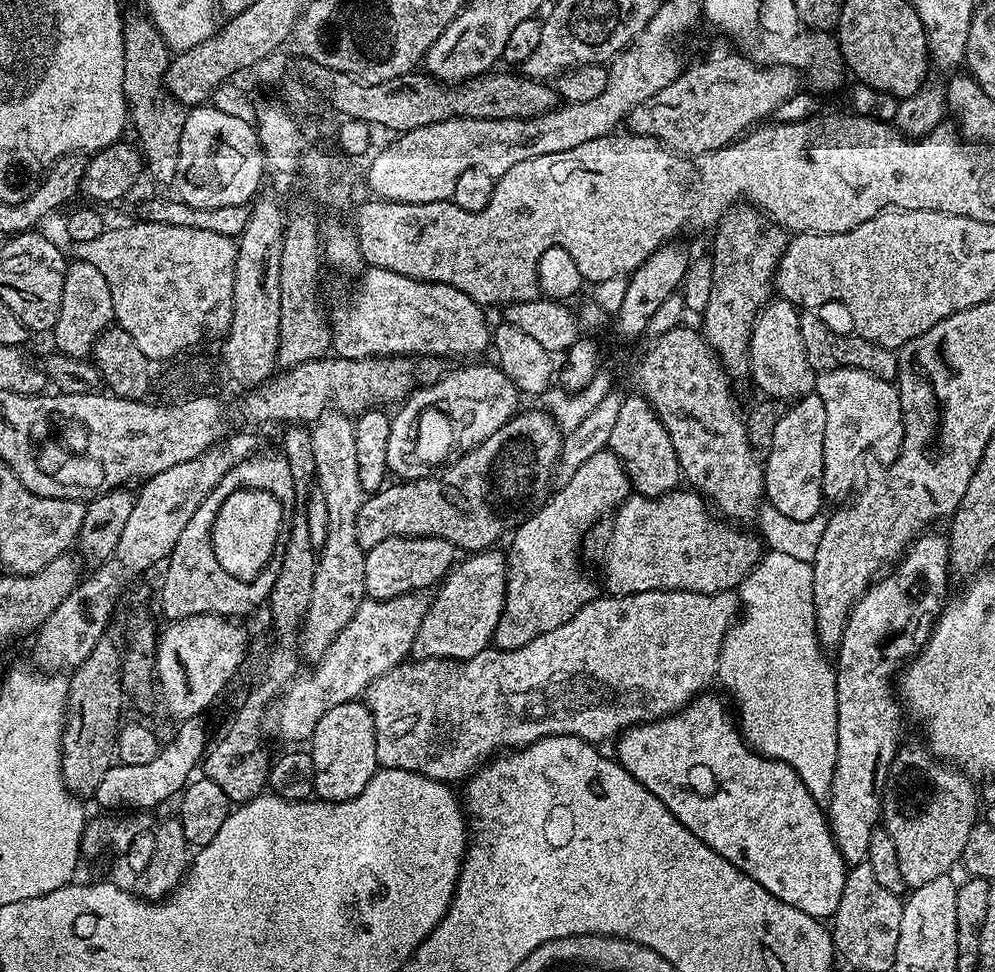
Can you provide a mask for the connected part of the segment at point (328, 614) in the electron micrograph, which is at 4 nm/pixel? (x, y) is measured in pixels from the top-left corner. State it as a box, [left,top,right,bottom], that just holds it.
[301,452,366,660]

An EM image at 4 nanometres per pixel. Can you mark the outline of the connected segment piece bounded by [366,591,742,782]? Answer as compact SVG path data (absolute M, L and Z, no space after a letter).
M668 592L668 604L680 606L676 608L676 620L610 620L610 594L601 595L582 606L569 620L562 622L554 630L546 630L546 634L538 634L534 642L526 642L526 646L505 652L495 646L489 646L483 652L474 654L468 660L456 659L413 659L386 670L376 681L368 687L366 703L370 714L374 718L376 731L376 763L380 768L397 768L421 772L435 780L453 782L463 781L471 777L481 766L493 759L501 750L519 750L527 744L533 744L543 736L577 736L589 742L612 740L619 737L627 728L635 724L649 724L651 720L660 720L663 716L670 716L673 712L680 711L693 699L705 691L708 683L717 679L719 666L720 647L729 628L732 627L741 611L742 605L737 599L737 593L715 592L702 594L701 592Z

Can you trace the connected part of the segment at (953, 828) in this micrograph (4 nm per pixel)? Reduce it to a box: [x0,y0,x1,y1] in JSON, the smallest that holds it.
[882,744,978,889]

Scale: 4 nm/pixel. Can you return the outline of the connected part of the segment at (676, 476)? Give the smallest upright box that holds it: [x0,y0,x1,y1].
[608,394,681,498]

